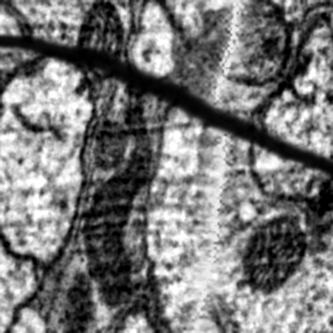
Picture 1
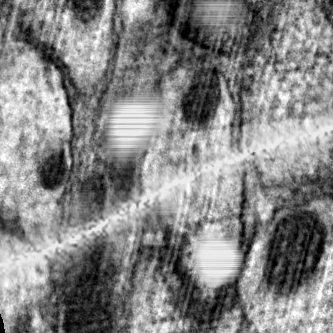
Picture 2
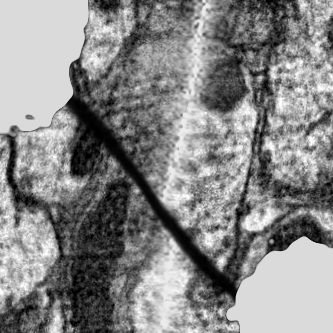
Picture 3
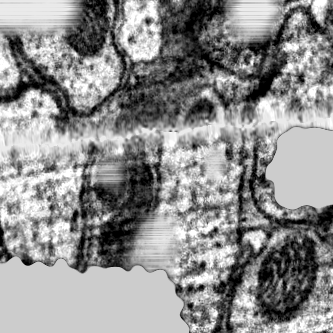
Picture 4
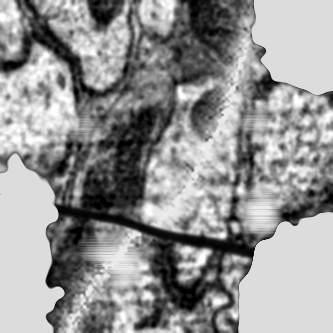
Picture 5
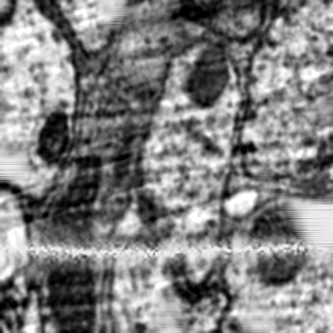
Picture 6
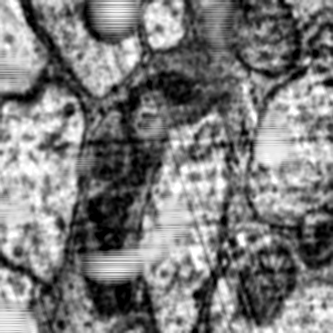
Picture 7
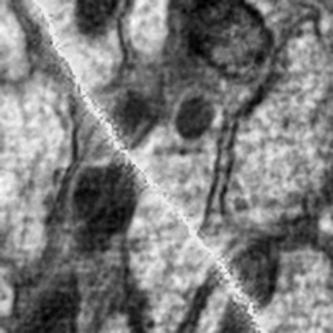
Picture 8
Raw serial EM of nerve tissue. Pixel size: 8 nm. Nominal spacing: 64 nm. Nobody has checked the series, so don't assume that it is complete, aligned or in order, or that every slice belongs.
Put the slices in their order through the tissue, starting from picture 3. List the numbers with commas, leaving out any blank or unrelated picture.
3, 6, 2, 5, 8, 4, 1, 7

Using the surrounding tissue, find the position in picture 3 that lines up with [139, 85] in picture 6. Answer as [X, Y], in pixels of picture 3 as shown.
[149, 122]

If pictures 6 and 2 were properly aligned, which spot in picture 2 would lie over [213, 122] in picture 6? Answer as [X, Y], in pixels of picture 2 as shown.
[210, 136]

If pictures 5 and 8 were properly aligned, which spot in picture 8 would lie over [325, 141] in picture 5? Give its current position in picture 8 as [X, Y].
[303, 157]

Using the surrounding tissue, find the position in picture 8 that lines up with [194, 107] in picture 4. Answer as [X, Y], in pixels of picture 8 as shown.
[191, 110]

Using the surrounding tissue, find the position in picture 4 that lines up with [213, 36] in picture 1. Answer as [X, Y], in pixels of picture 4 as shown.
[198, 18]

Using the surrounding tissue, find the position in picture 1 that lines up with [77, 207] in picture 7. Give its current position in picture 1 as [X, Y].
[82, 199]

